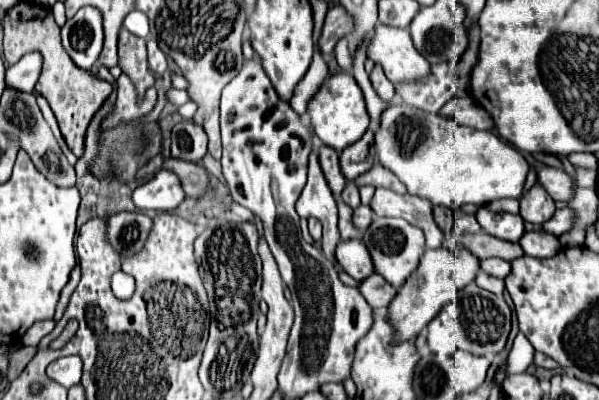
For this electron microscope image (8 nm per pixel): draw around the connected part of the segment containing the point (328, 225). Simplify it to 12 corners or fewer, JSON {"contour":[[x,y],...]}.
{"contour":[[316,150],[308,164],[308,182],[296,202],[301,218],[324,226],[322,248],[332,260],[340,242],[336,200],[324,184]]}

